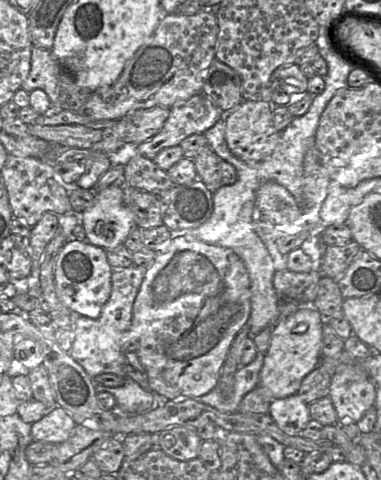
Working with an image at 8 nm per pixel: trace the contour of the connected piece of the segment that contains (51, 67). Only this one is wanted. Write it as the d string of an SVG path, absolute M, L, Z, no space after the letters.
M32 45L31 68L21 88L28 93L35 89L43 90L49 97L52 107L49 112L63 111L59 104L58 84L62 67L51 50Z

